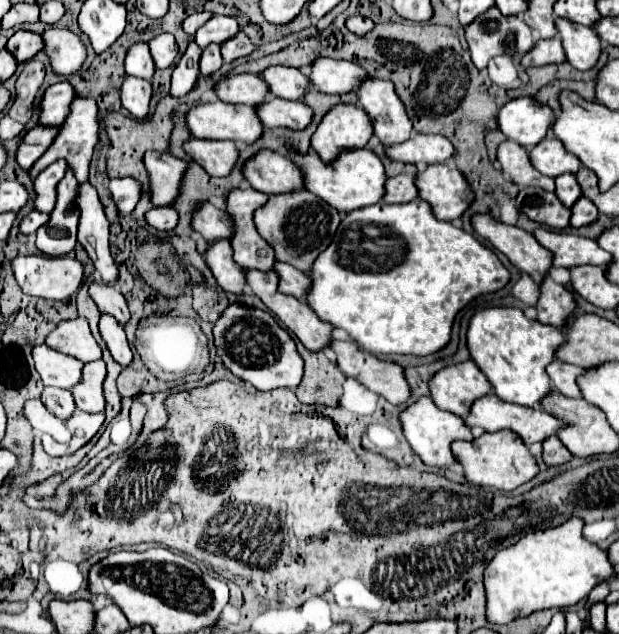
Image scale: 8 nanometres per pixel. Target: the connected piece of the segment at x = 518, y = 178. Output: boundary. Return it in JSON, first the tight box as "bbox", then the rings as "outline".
{"bbox":[498,140,554,192],"outline":[[[506,140],[498,148],[498,162],[502,164],[502,172],[510,176],[520,188],[524,186],[540,186],[548,192],[554,192],[554,178],[542,176],[530,162],[528,150],[512,140]]]}

